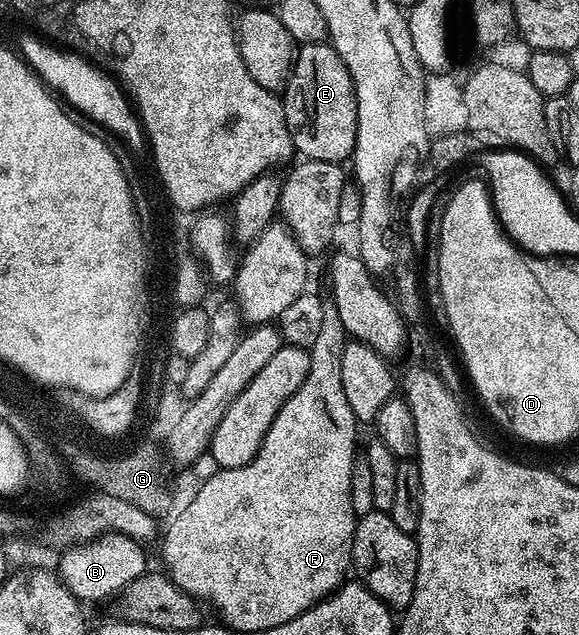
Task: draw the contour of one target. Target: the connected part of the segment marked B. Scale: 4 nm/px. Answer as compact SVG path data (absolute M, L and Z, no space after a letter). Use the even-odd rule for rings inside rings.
M116 536L104 550L96 544L83 544L63 551L60 562L59 577L68 591L81 603L100 602L119 590L127 591L132 583L145 573L144 554L141 545L130 538Z

